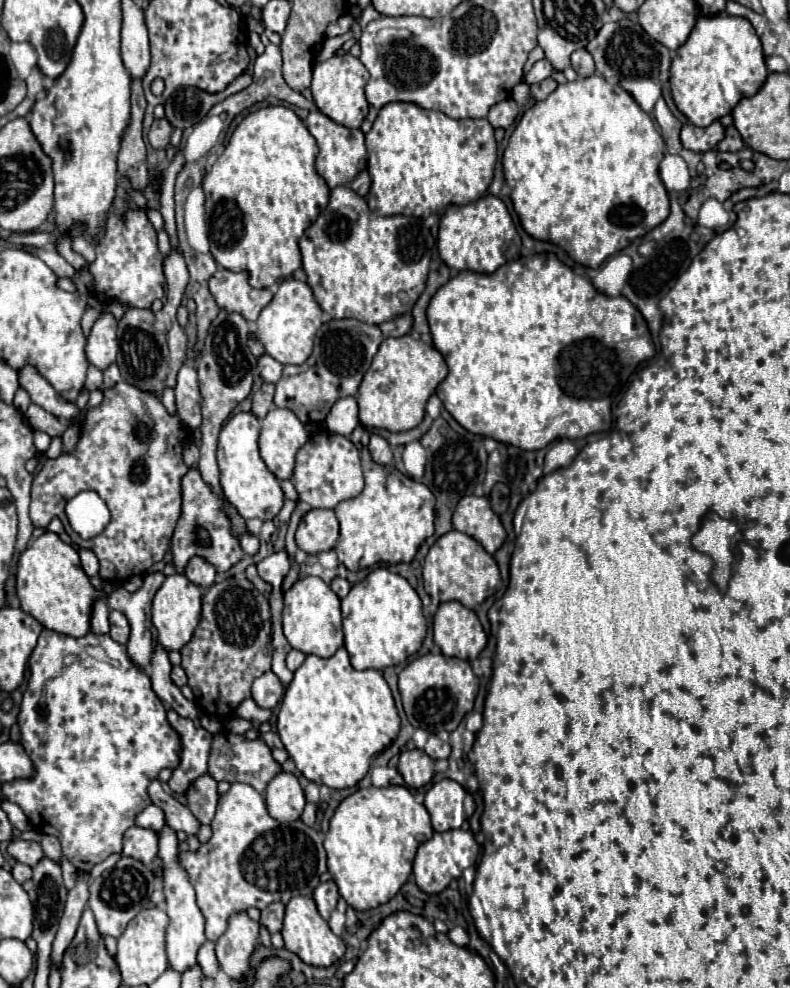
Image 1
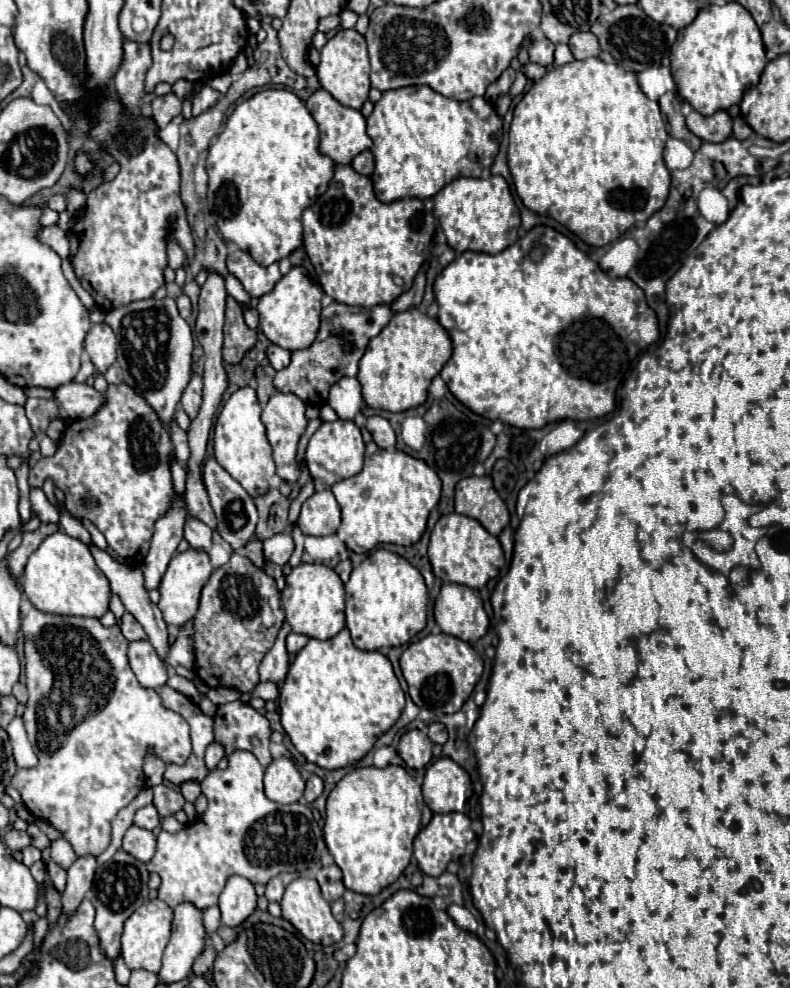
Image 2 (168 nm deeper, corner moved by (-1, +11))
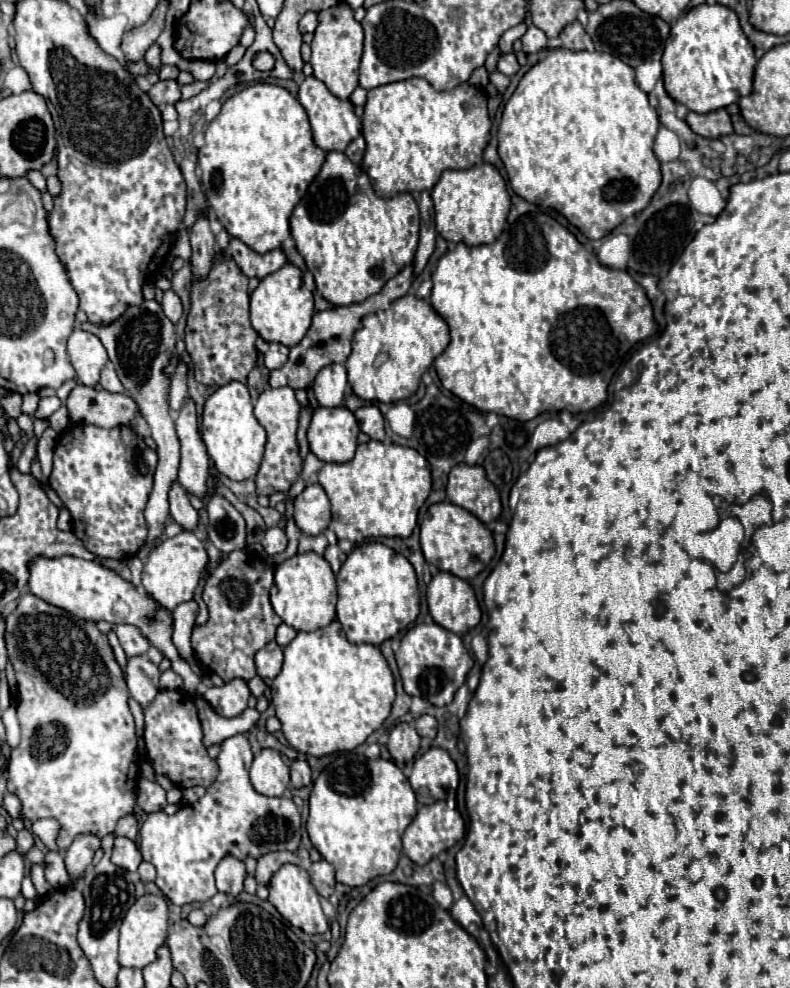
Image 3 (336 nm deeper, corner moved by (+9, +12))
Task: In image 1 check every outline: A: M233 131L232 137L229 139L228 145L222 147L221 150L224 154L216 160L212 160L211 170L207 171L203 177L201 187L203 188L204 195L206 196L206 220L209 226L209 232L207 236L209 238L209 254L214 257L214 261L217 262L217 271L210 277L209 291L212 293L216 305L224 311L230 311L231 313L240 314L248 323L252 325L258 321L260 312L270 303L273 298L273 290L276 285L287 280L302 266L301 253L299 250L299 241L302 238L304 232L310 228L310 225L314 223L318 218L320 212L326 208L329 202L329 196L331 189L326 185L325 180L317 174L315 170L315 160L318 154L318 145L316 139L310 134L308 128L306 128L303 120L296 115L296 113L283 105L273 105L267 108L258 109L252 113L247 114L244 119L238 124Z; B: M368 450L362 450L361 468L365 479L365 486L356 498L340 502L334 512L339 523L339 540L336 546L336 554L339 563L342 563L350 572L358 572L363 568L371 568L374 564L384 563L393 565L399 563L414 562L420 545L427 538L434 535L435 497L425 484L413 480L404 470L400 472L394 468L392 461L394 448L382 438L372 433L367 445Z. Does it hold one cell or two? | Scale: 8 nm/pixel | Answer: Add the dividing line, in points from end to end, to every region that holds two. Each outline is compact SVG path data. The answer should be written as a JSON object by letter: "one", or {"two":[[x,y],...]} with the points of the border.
{"A":{"two":[[218,268],[221,266],[233,271],[243,270],[252,286],[272,290]]},"B":{"two":[[368,449],[370,456],[377,463],[391,465]]}}

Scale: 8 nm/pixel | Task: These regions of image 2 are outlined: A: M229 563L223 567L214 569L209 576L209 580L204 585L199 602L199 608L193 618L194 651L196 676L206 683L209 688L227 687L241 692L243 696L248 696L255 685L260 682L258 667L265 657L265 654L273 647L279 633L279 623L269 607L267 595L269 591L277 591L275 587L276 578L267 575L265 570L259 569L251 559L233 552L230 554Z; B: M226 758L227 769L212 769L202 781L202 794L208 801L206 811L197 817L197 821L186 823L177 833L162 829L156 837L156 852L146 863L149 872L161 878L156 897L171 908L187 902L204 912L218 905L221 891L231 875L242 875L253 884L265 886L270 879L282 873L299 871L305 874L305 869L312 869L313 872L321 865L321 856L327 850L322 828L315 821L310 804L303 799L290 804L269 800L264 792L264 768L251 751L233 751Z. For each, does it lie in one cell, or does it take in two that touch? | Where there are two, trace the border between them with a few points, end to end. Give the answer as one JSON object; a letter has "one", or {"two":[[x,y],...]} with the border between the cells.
{"A":"one","B":"one"}

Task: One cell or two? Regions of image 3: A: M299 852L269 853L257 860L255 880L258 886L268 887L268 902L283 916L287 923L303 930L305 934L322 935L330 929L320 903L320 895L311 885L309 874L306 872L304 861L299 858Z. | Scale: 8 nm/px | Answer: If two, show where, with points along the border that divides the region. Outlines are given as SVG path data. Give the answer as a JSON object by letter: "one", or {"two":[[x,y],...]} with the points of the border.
{"A":{"two":[[302,865],[285,863],[270,878],[268,886]]}}

